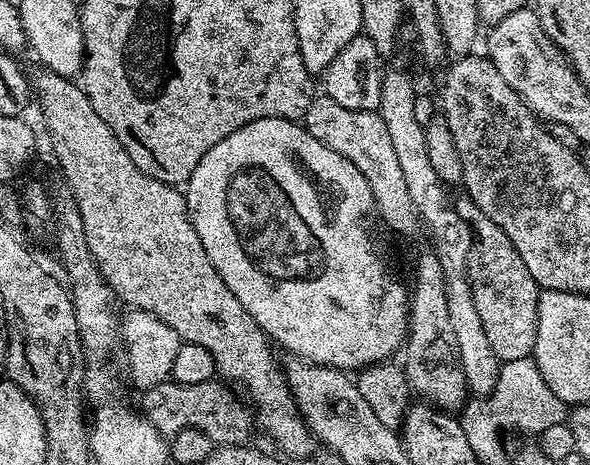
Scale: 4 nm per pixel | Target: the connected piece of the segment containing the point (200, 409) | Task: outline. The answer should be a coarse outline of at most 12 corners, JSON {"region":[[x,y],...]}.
{"region":[[171,379],[140,409],[167,439],[199,429],[215,446],[251,440],[252,413],[218,379]]}

